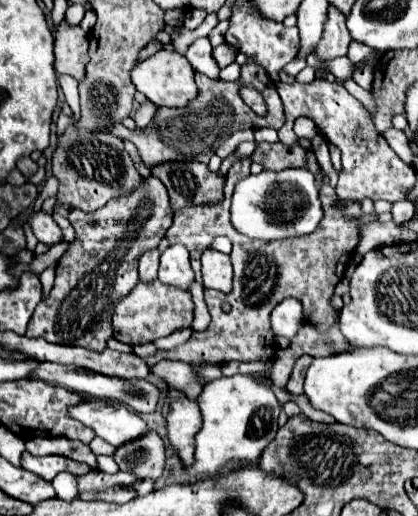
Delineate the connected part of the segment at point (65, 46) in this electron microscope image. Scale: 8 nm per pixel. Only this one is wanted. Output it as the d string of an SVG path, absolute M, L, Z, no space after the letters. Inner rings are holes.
M62 20L58 30L54 30L54 38L56 72L70 74L80 82L88 64L88 32L84 32L80 26L68 26Z

